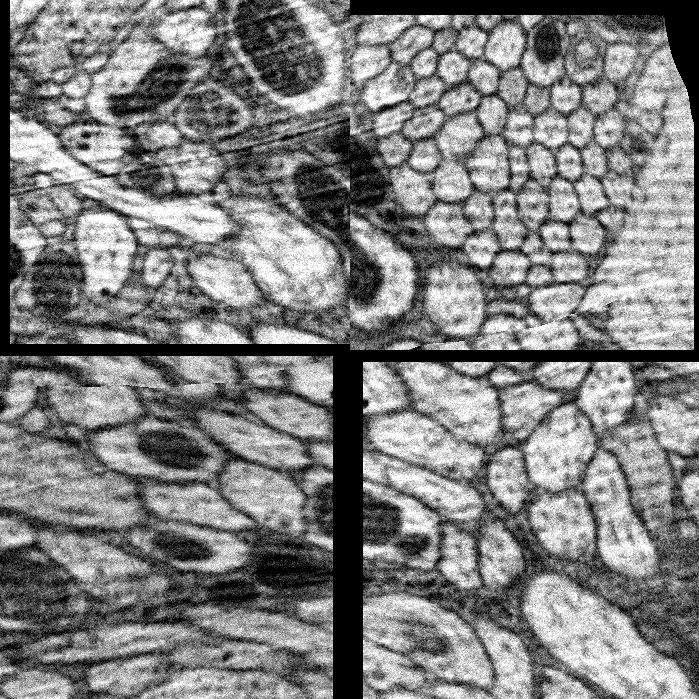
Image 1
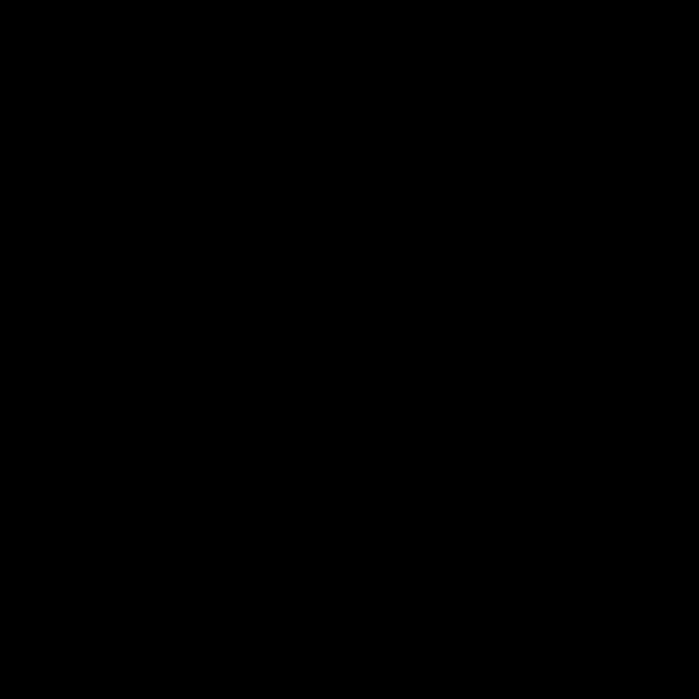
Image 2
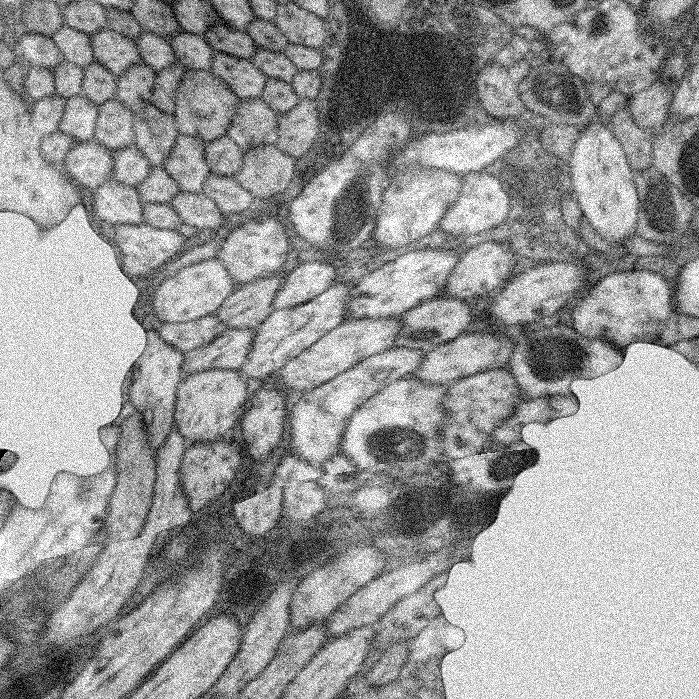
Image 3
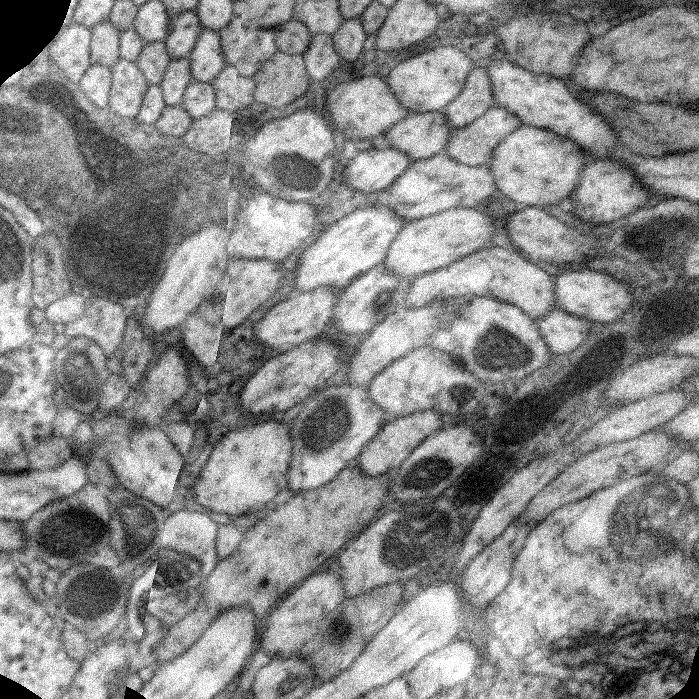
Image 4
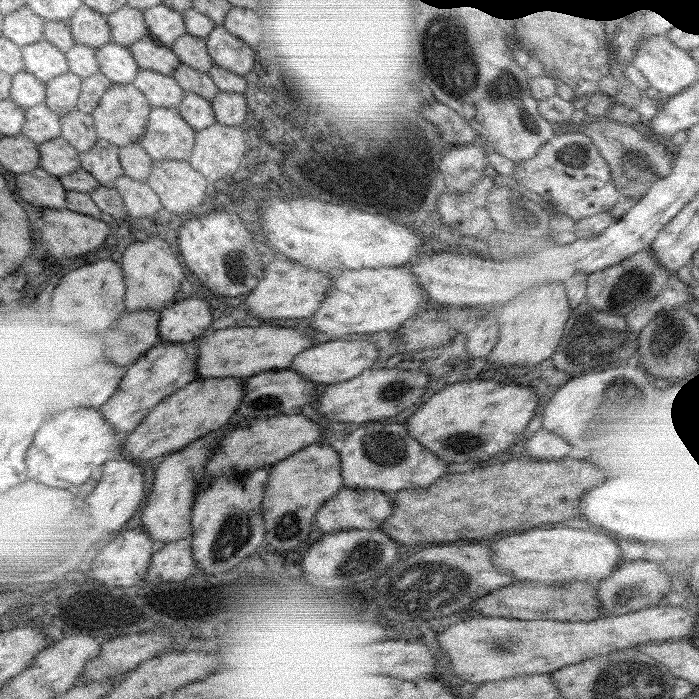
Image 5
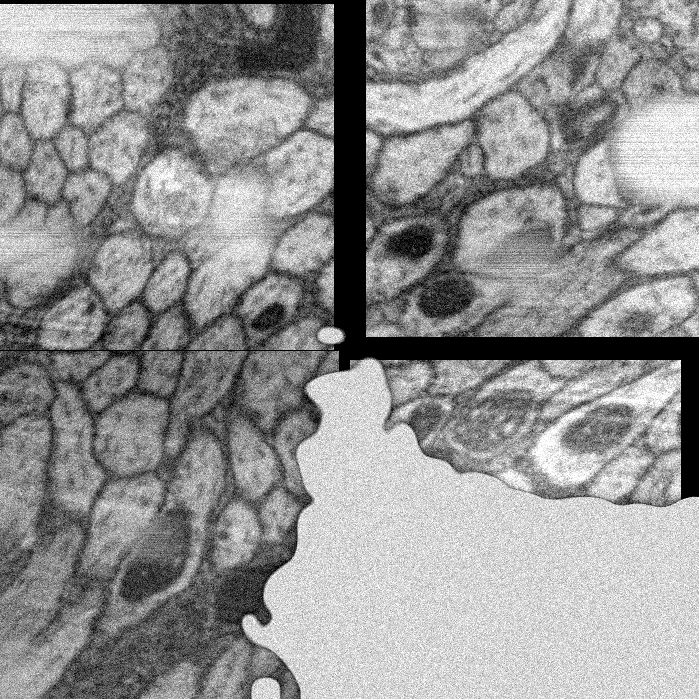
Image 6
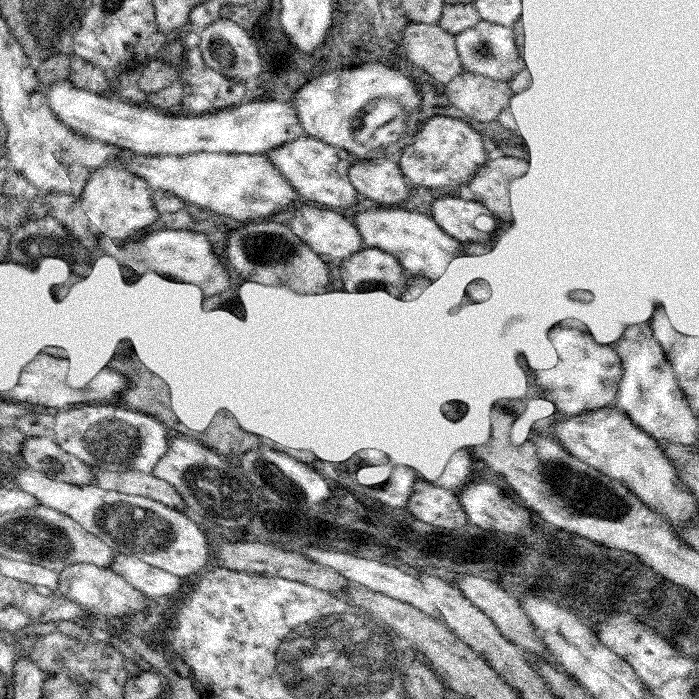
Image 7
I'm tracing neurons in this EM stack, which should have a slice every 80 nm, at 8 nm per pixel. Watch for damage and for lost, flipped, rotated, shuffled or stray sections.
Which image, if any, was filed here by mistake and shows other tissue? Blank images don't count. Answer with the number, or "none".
none

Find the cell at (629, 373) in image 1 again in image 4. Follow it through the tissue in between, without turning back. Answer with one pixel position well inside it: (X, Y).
(543, 101)

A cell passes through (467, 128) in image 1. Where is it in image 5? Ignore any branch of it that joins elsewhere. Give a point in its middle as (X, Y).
(162, 91)

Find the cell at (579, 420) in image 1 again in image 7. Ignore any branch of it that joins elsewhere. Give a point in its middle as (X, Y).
(579, 374)

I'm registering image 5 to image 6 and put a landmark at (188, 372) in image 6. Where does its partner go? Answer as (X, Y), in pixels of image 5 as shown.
(149, 421)

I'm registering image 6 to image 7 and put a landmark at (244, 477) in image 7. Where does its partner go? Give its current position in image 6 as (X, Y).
(448, 422)

